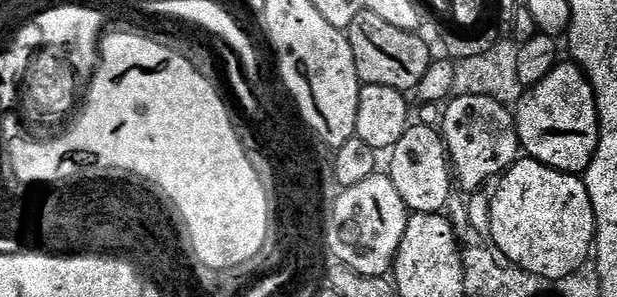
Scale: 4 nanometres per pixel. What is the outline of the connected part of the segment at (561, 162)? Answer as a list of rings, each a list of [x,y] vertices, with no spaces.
[[[556,64],[550,71],[550,75],[546,75],[546,79],[531,86],[515,106],[514,116],[516,130],[520,136],[520,147],[527,156],[550,166],[551,169],[561,169],[563,173],[580,175],[588,168],[596,154],[600,138],[600,116],[596,110],[596,96],[587,75],[580,70],[579,65],[567,64]]]

